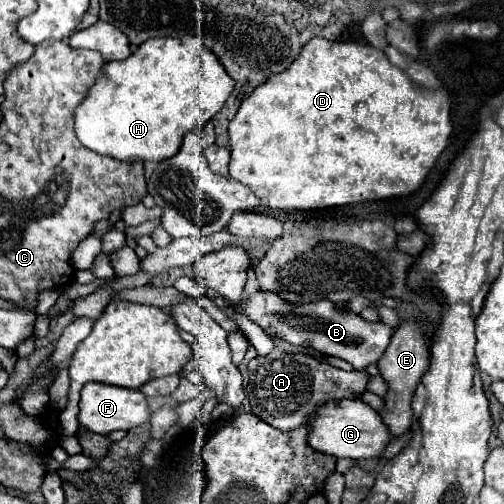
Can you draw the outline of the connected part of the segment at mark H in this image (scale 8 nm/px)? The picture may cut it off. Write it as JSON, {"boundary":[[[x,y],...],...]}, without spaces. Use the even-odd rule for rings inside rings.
{"boundary":[[[186,35],[182,39],[160,37],[144,41],[130,57],[104,65],[92,87],[74,111],[76,137],[82,145],[120,161],[164,161],[178,153],[186,133],[200,129],[224,107],[224,101],[234,89],[234,81],[198,37]]]}

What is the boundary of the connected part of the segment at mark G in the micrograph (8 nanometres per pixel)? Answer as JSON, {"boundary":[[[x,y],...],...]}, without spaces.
{"boundary":[[[344,399],[330,401],[316,409],[316,417],[308,425],[310,435],[308,443],[326,455],[334,457],[350,457],[350,459],[378,459],[384,455],[384,449],[392,441],[392,433],[388,425],[384,425],[382,417],[362,399]]]}

